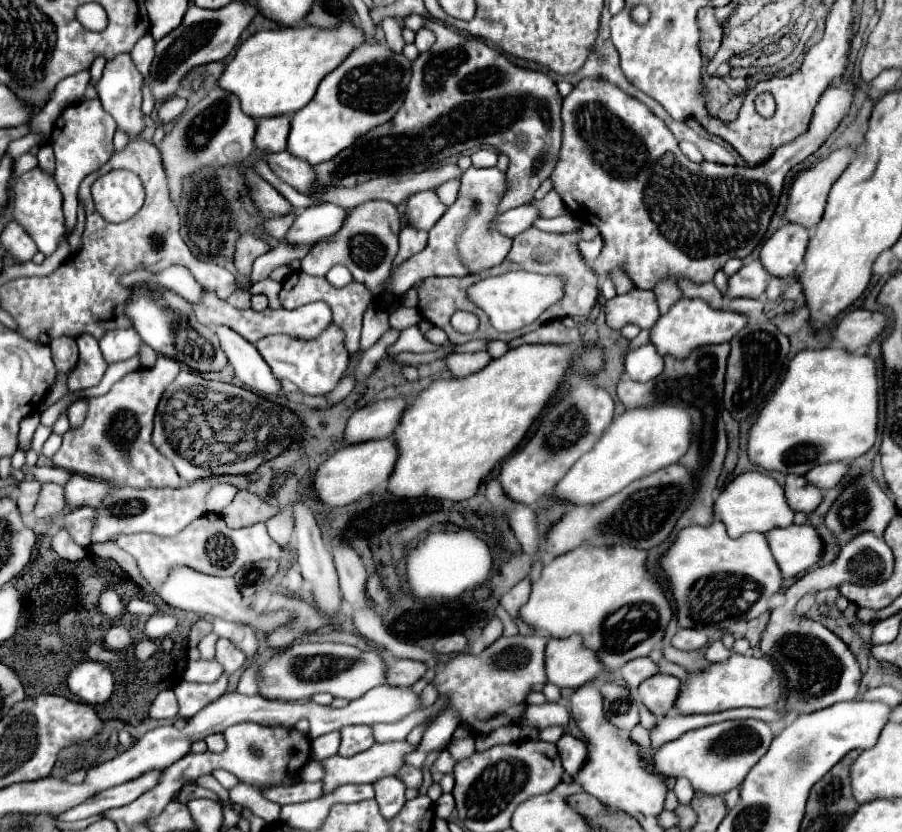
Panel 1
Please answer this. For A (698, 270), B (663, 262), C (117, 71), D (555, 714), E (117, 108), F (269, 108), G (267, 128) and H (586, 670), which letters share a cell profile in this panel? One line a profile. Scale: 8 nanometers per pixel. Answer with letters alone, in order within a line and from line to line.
A B
C E
D
F
G
H

